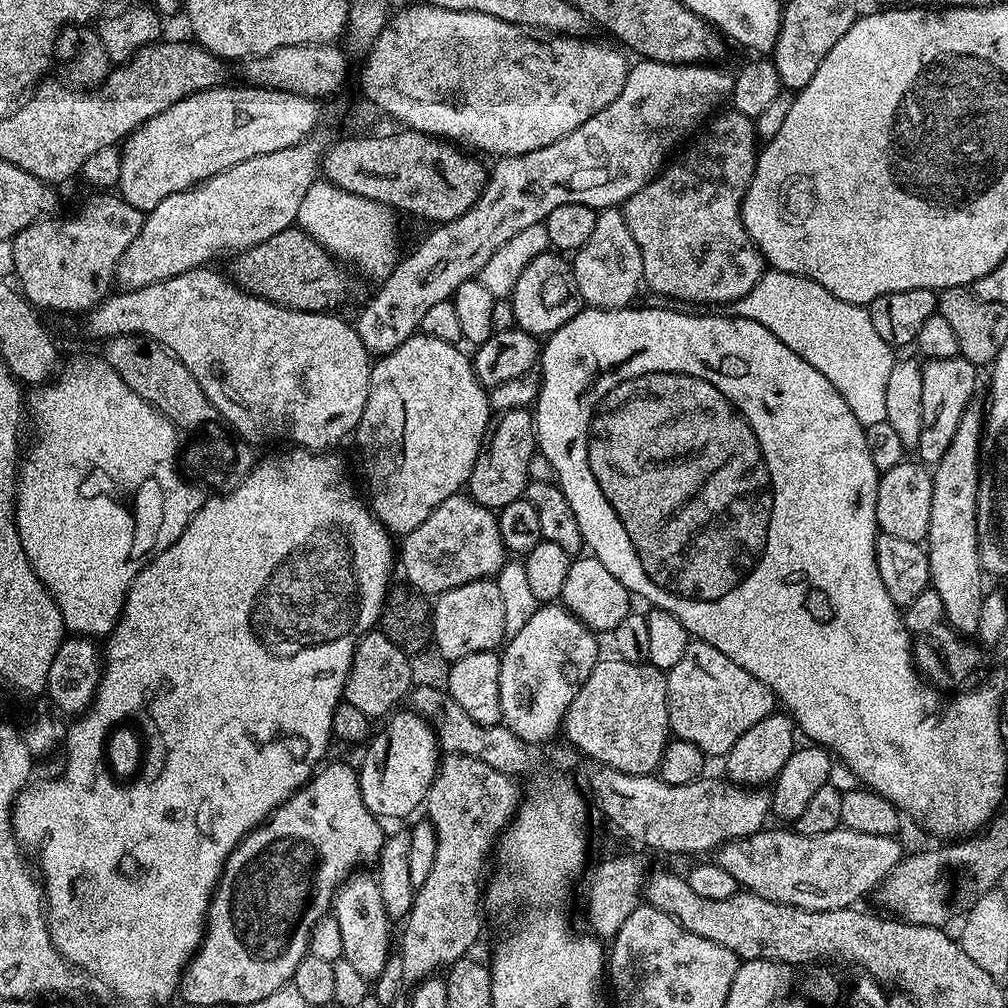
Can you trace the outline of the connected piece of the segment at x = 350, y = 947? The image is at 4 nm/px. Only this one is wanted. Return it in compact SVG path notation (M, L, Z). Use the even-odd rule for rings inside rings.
M353 874L340 885L334 897L334 915L338 922L338 927L342 932L342 946L344 947L343 959L348 960L348 964L361 976L362 979L368 982L374 982L382 974L382 970L386 966L390 955L390 949L393 947L388 934L388 924L390 925L390 917L386 906L382 906L382 894L378 890L375 879L371 875L359 876L360 874Z

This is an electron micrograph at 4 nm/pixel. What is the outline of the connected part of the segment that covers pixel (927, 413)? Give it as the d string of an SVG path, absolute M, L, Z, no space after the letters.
M963 356L954 358L938 358L928 360L920 369L922 382L922 438L918 438L915 455L925 465L934 466L946 454L950 442L954 438L954 430L958 430L958 422L968 405L973 403L972 394L976 390L977 365L965 360Z

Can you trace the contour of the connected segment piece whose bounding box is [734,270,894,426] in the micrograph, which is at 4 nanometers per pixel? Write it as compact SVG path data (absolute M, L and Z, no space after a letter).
M765 270L754 282L754 290L736 301L734 312L766 326L778 342L790 346L798 358L806 358L846 398L846 406L854 410L860 424L886 420L886 381L894 363L894 348L874 330L865 305L842 302L842 298L834 298L830 290L805 276Z

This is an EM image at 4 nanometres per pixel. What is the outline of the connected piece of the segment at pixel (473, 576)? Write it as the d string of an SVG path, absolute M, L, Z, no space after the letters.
M468 494L446 498L422 526L407 532L403 540L404 545L398 548L398 564L404 567L404 576L408 579L405 581L429 598L466 582L499 577L504 568L506 549L497 513Z

